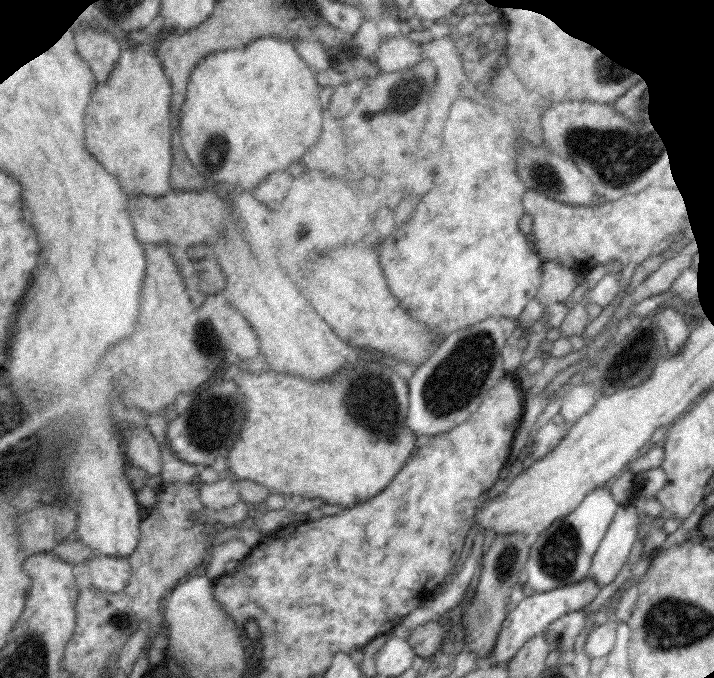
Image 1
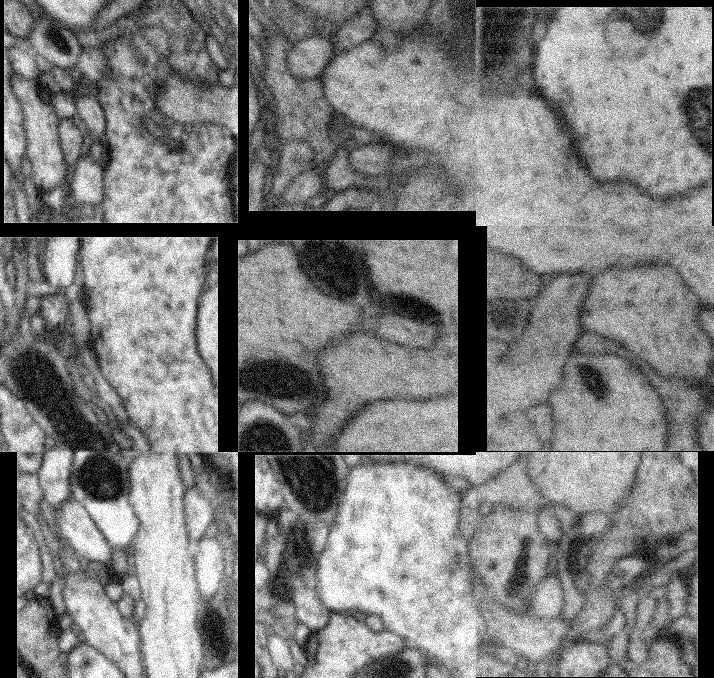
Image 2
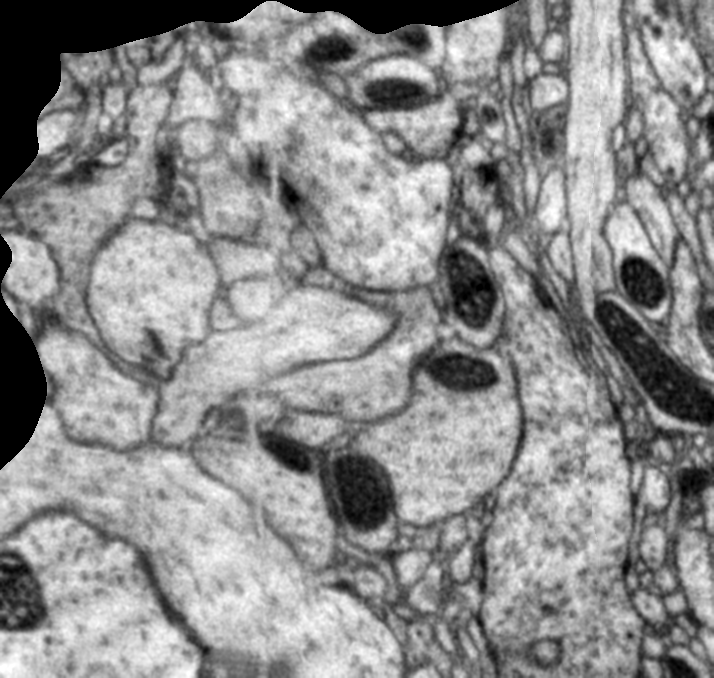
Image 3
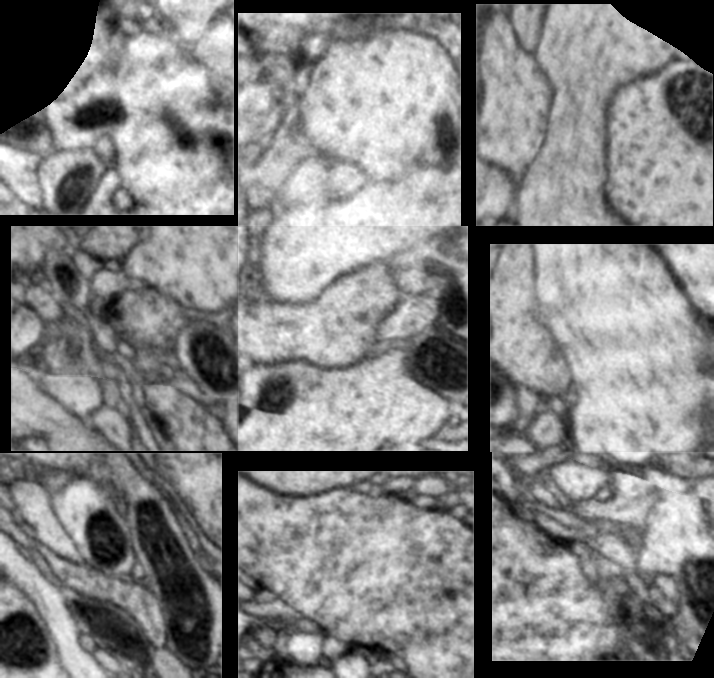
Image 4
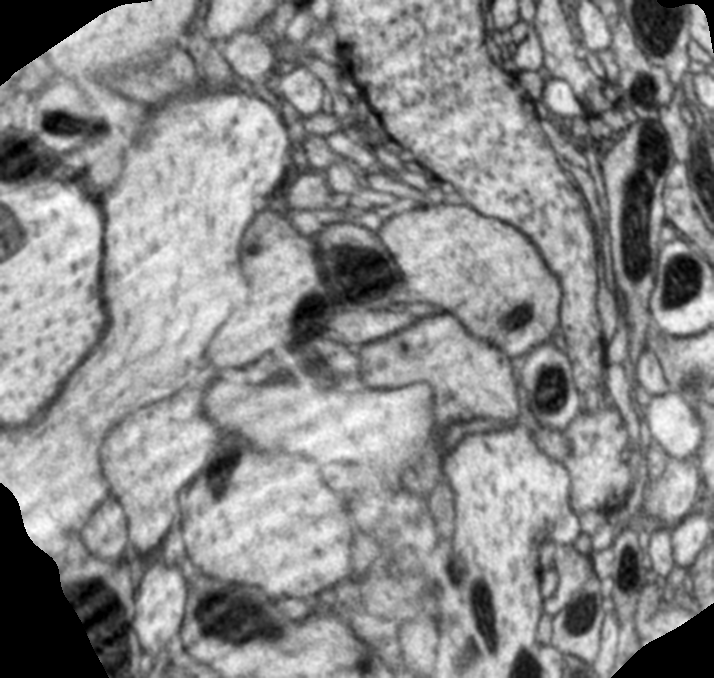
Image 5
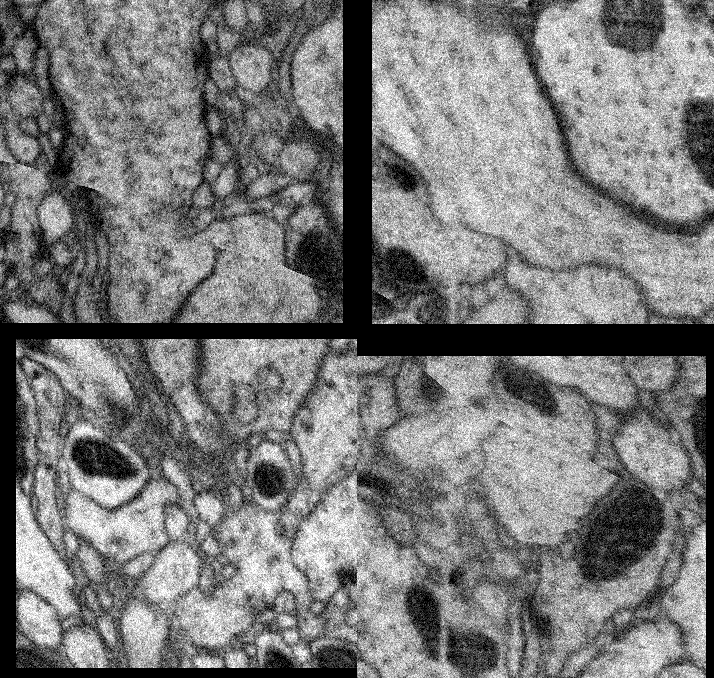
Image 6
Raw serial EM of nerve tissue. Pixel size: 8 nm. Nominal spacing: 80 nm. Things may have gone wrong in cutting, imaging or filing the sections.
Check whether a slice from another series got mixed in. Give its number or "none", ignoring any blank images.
none

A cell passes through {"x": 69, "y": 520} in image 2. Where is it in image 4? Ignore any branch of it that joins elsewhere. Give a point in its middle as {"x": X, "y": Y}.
{"x": 31, "y": 500}

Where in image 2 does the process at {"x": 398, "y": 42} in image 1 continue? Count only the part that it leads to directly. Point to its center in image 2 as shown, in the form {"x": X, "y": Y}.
{"x": 549, "y": 601}

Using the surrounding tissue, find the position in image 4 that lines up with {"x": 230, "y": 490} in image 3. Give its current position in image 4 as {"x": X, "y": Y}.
{"x": 538, "y": 279}

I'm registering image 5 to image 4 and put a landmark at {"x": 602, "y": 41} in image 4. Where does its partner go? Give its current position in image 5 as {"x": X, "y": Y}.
{"x": 19, "y": 476}

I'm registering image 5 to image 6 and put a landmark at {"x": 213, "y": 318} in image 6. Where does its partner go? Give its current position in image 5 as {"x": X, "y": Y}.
{"x": 507, "y": 248}

